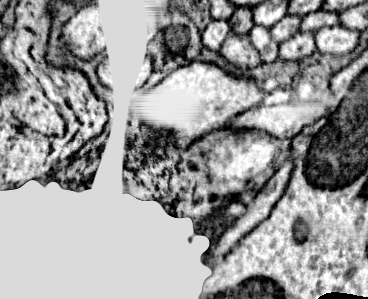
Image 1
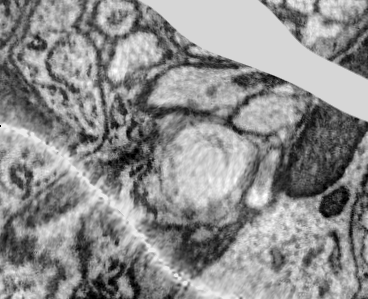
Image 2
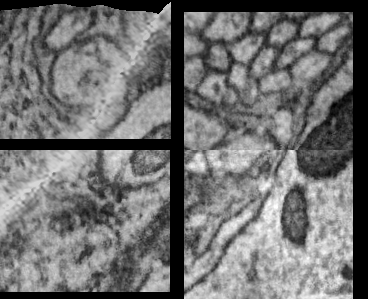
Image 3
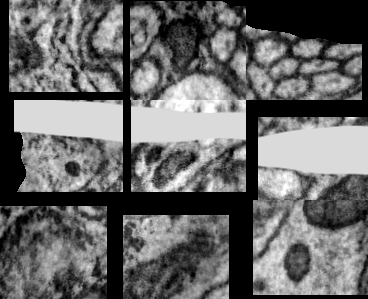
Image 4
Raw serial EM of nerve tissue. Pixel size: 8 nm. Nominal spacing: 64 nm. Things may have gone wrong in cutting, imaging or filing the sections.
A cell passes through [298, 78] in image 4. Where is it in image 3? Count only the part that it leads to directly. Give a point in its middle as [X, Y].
[278, 80]

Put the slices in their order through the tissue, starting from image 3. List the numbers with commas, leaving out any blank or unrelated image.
3, 4, 1, 2

